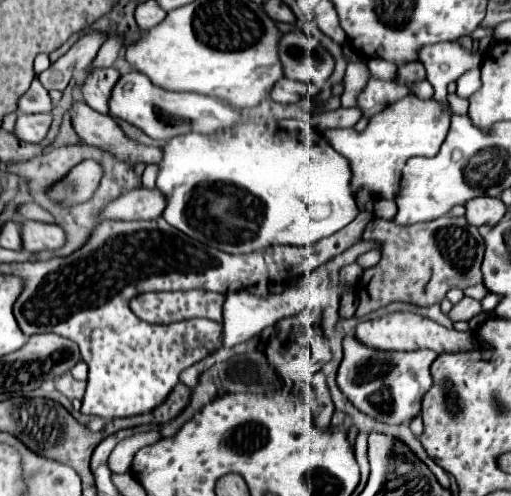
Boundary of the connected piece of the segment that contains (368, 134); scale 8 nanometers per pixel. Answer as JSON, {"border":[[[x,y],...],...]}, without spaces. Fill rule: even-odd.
{"border":[[[409,93],[401,101],[389,105],[389,109],[383,109],[381,113],[373,115],[369,119],[369,125],[363,131],[325,129],[323,137],[329,141],[329,145],[333,145],[333,149],[337,153],[341,153],[349,159],[351,169],[353,169],[353,189],[355,191],[359,191],[361,187],[367,187],[373,195],[379,195],[375,199],[395,199],[395,193],[397,193],[397,187],[399,187],[399,165],[403,165],[409,157],[415,157],[415,155],[435,157],[435,153],[439,151],[439,147],[445,141],[445,135],[449,131],[449,121],[451,121],[449,105],[441,105],[435,99],[411,97],[411,93]]]}

